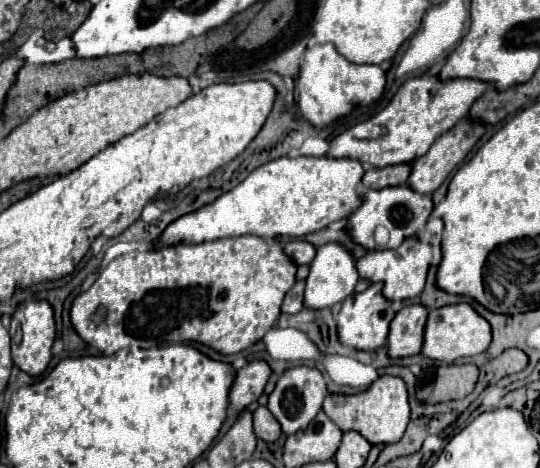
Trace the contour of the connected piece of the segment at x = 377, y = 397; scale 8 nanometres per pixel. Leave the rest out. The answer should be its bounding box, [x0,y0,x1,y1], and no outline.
[323,375,409,445]

